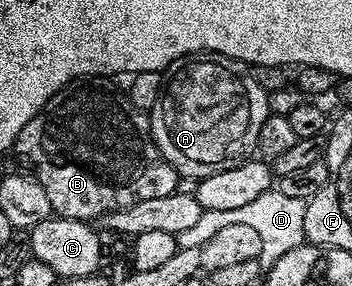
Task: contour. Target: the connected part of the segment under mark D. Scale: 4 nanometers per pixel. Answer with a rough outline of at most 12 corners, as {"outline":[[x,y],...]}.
{"outline":[[265,190],[244,208],[203,210],[178,248],[200,248],[224,224],[260,236],[270,267],[303,245],[307,199]]}

